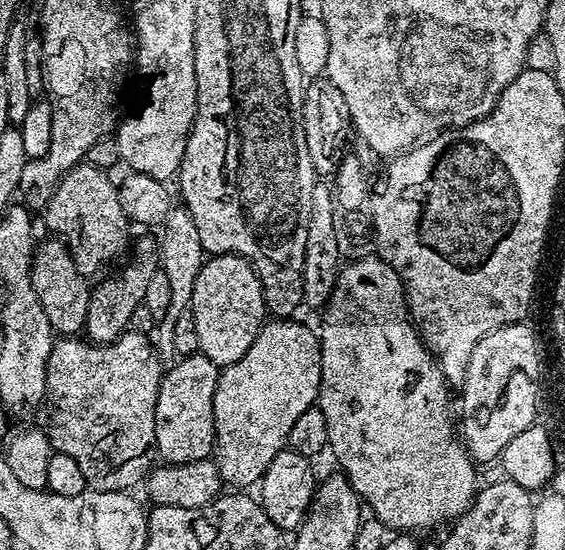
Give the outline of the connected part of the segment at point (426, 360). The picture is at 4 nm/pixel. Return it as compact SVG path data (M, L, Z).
M372 256L372 258L359 258L342 267L339 279L335 285L335 291L331 293L323 314L323 327L318 327L319 347L321 348L321 384L319 385L319 397L317 405L319 411L325 416L325 424L329 424L329 436L327 444L330 453L335 453L339 461L338 469L344 478L350 482L351 487L359 494L360 499L369 507L370 513L379 518L387 528L395 532L419 532L415 530L431 530L442 522L454 523L471 506L477 493L475 486L475 469L477 463L468 454L467 447L461 441L457 433L457 422L451 419L451 394L452 387L448 386L441 368L435 362L434 356L419 336L419 331L413 325L413 319L409 313L409 302L405 297L405 287L399 274L384 258Z

